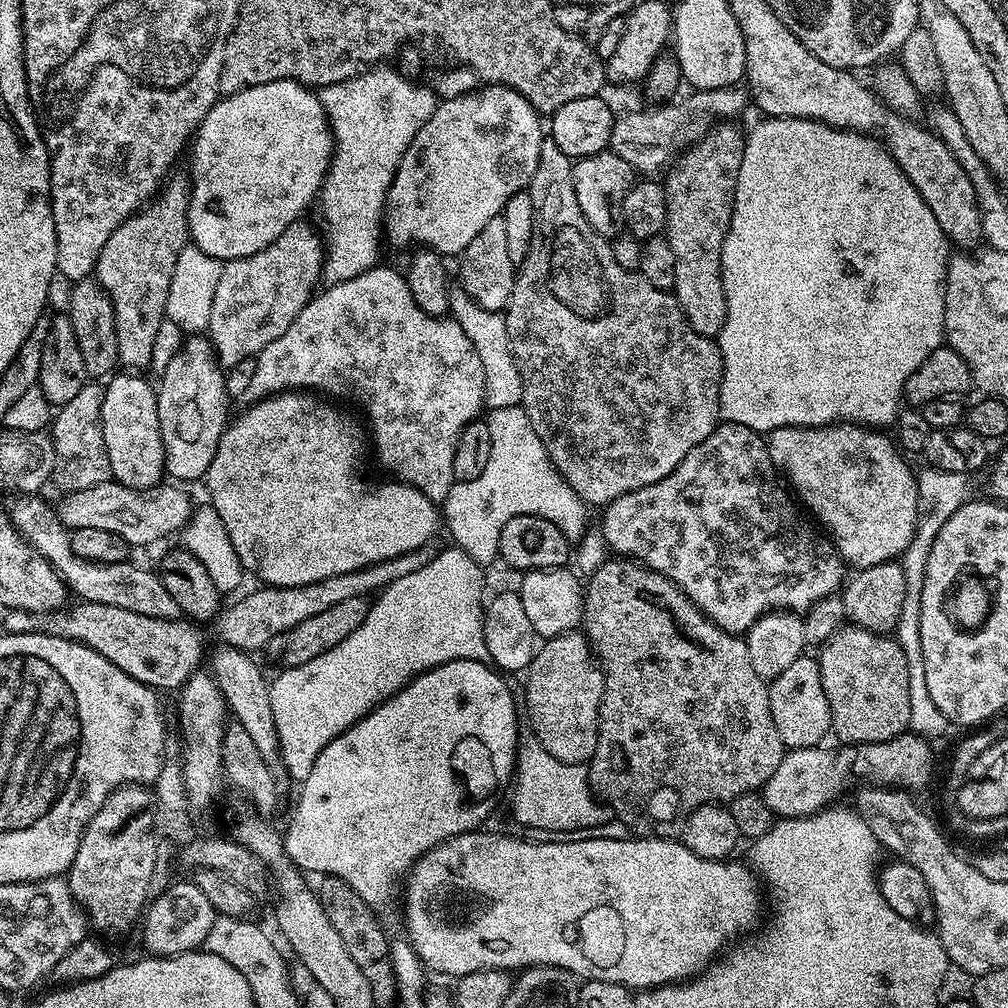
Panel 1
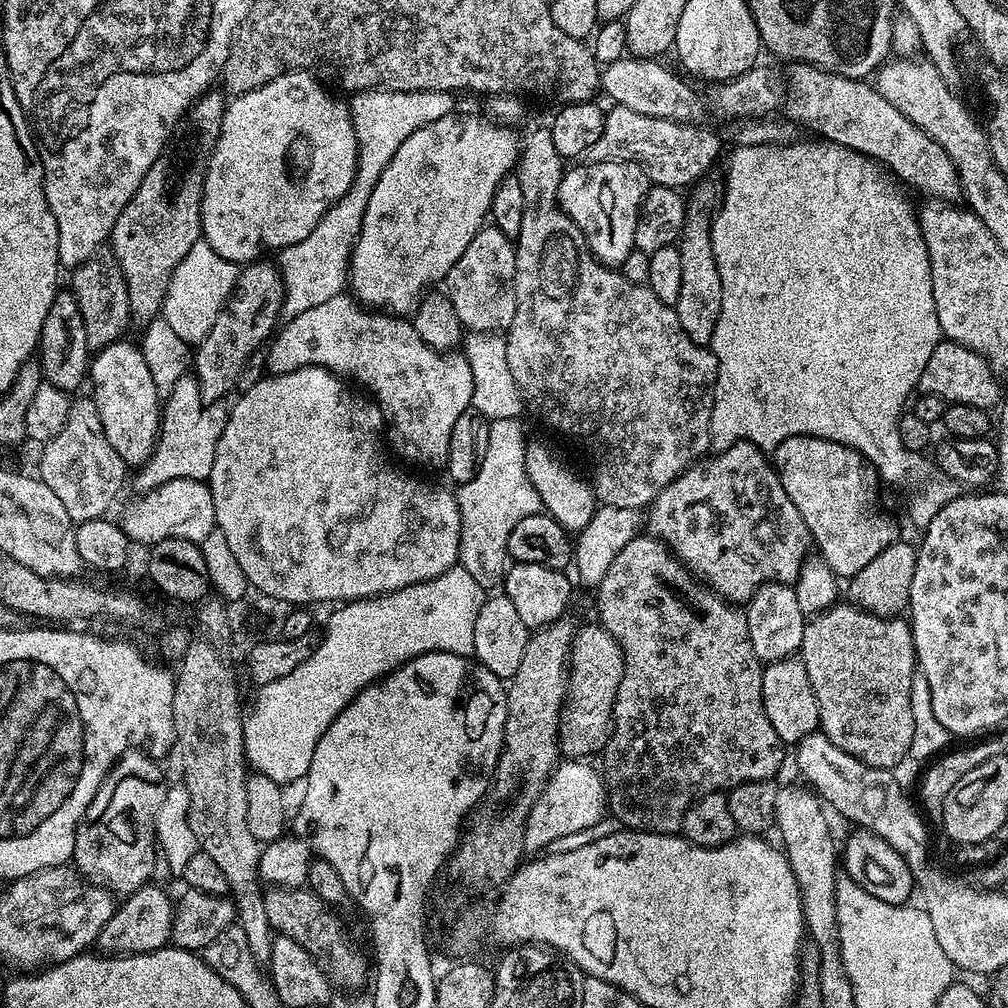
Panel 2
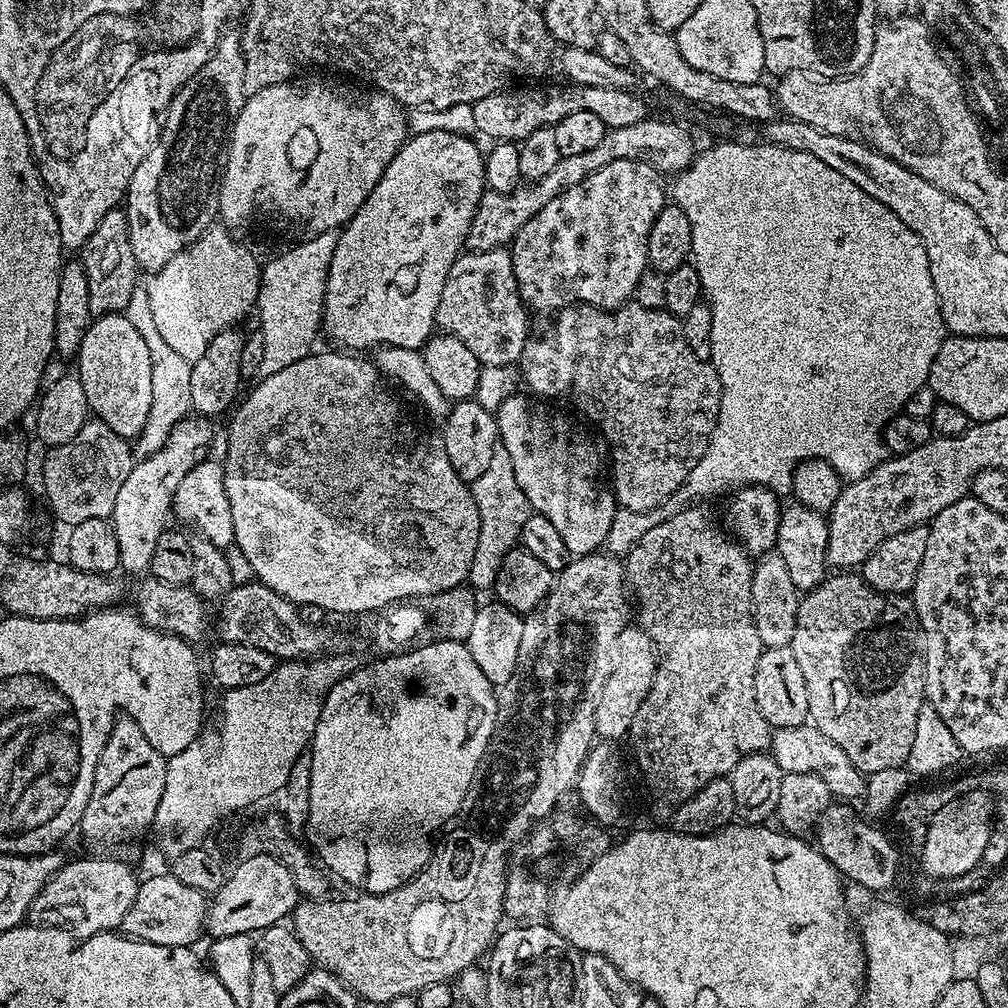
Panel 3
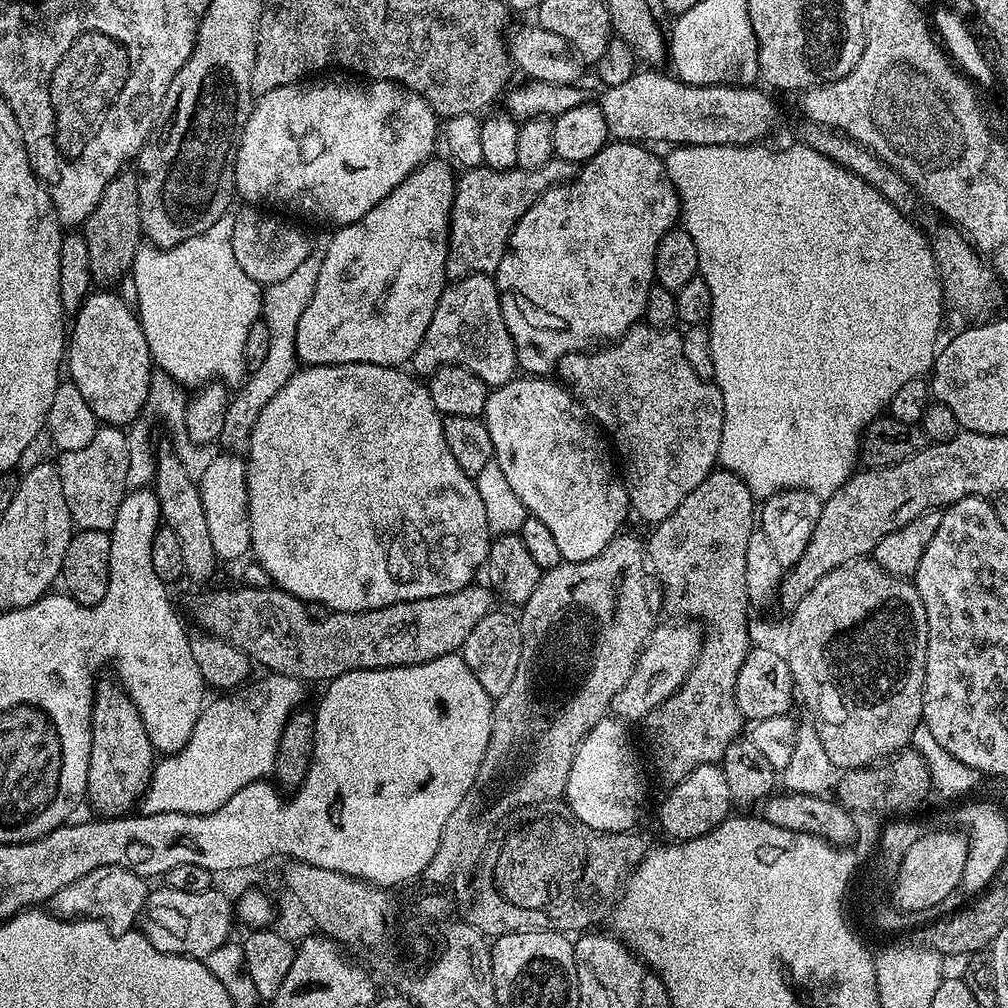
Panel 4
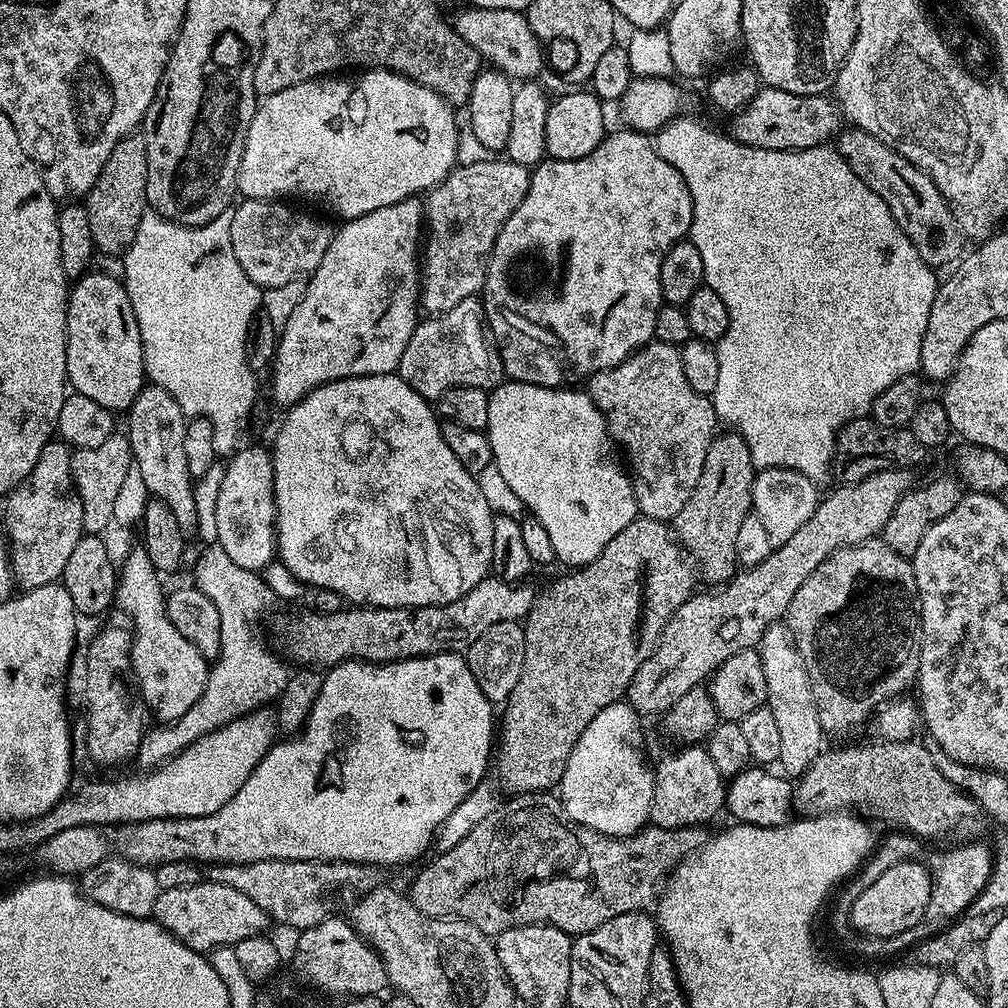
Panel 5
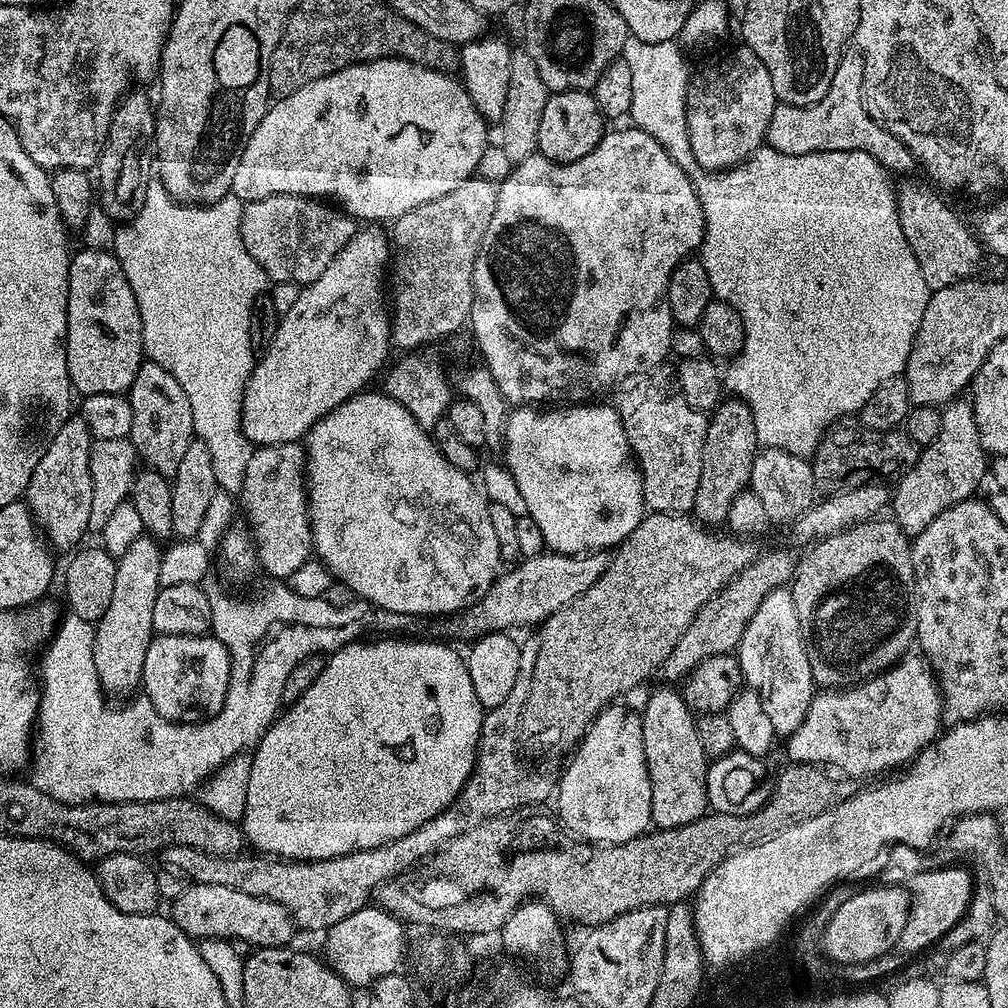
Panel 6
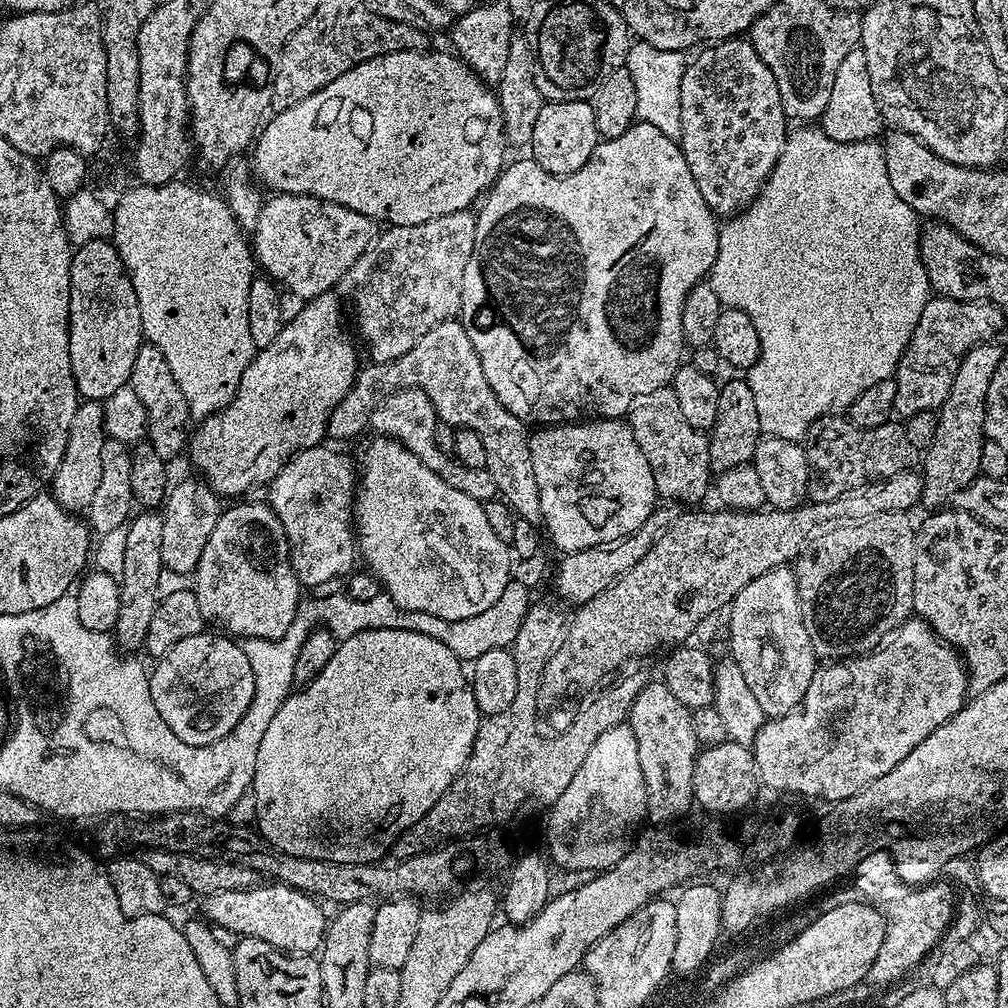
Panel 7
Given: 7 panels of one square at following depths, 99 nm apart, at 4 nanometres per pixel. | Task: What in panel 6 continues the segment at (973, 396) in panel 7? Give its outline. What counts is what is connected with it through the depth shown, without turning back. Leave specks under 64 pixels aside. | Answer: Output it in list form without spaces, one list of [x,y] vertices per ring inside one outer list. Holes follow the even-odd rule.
[[[957,398],[943,405],[940,417],[942,418],[942,430],[938,430],[938,438],[934,442],[923,445],[920,457],[914,462],[912,469],[906,475],[899,477],[895,481],[896,492],[890,496],[890,516],[895,520],[905,536],[915,538],[919,532],[926,530],[942,510],[954,506],[963,500],[971,500],[977,495],[976,487],[980,484],[980,479],[985,479],[990,468],[990,460],[984,451],[976,419],[972,413],[972,405],[967,399]]]

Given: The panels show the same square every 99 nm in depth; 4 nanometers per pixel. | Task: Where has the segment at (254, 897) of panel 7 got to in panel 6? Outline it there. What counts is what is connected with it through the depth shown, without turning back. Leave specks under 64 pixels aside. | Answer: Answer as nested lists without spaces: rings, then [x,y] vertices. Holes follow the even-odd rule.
[[[192,883],[177,900],[171,901],[170,919],[188,936],[201,940],[241,939],[256,948],[283,948],[291,945],[292,915],[278,902],[230,890],[230,886]]]

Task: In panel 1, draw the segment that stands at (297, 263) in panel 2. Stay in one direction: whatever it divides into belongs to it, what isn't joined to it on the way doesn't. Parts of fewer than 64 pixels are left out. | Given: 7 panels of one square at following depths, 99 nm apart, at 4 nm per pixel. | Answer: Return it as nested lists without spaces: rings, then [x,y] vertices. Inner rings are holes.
[[[373,66],[366,72],[359,72],[354,78],[343,80],[337,84],[331,84],[325,88],[319,89],[318,95],[324,112],[328,115],[328,125],[332,127],[332,138],[334,141],[334,155],[331,164],[328,165],[328,176],[324,179],[324,186],[320,190],[318,197],[318,208],[320,204],[320,216],[324,219],[324,228],[322,239],[324,246],[324,270],[322,280],[325,285],[337,284],[338,282],[346,282],[350,278],[354,278],[358,274],[362,274],[366,270],[377,267],[380,256],[380,240],[382,244],[382,229],[384,227],[384,203],[388,197],[388,191],[392,185],[392,179],[396,176],[396,167],[402,162],[402,154],[406,154],[407,148],[404,144],[400,144],[400,140],[372,140],[372,96],[376,96],[376,92],[380,92],[380,96],[384,96],[384,92],[388,92],[388,66]]]

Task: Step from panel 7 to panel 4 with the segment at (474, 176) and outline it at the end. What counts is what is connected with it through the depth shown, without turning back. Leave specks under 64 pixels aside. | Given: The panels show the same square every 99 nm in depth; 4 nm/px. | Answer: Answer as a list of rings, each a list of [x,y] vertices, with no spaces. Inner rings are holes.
[[[324,78],[278,86],[253,103],[236,155],[236,192],[252,206],[259,205],[259,200],[277,200],[300,216],[343,226],[374,210],[394,186],[430,159],[436,140],[438,144],[438,117],[421,96],[389,80],[355,84],[352,80],[320,79]]]

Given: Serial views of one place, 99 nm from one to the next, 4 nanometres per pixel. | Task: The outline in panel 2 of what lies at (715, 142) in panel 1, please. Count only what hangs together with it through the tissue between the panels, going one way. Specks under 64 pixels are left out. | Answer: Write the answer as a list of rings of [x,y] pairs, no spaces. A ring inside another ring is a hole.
[[[703,184],[695,189],[697,192],[687,201],[688,217],[684,223],[684,235],[678,241],[682,254],[682,294],[674,307],[678,322],[682,322],[682,330],[686,330],[694,343],[708,346],[712,343],[718,318],[722,314],[722,278],[718,278],[718,262],[714,262],[712,245],[712,218],[718,204],[718,192],[710,185]]]

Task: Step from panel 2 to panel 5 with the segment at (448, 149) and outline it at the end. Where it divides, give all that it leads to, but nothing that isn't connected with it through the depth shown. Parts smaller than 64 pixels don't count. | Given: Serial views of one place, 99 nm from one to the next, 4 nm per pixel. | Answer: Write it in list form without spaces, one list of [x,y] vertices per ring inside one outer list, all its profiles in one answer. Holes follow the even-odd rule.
[[[409,198],[382,206],[353,220],[344,220],[341,228],[333,231],[326,255],[307,277],[302,302],[298,302],[294,314],[286,318],[278,332],[276,356],[270,365],[270,373],[272,400],[281,404],[281,409],[291,408],[306,394],[310,394],[310,390],[326,382],[351,376],[386,374],[399,369],[406,342],[410,342],[418,323],[416,310],[418,312],[421,307],[424,219],[425,205],[419,199]]]

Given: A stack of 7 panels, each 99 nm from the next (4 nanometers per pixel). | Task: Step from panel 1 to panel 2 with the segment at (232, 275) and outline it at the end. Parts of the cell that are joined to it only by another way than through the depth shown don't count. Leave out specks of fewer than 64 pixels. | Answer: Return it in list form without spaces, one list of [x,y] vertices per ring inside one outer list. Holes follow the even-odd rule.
[[[260,258],[239,269],[232,296],[218,318],[214,318],[214,326],[210,326],[206,338],[194,348],[194,375],[204,401],[223,401],[223,396],[235,389],[246,358],[261,351],[265,341],[277,331],[276,319],[281,319],[283,307],[284,283],[275,263],[267,264],[264,258]]]

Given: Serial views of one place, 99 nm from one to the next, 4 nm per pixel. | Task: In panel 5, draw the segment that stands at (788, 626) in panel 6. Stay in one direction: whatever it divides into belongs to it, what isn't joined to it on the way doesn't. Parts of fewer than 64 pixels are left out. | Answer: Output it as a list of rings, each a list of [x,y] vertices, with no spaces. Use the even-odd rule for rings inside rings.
[[[783,623],[772,625],[758,645],[762,670],[766,674],[768,698],[766,707],[774,714],[774,722],[780,731],[779,767],[788,778],[799,778],[804,771],[820,757],[825,747],[826,733],[820,725],[818,710],[814,702],[814,694],[810,686],[810,678],[806,674],[806,666],[792,642],[792,633]]]

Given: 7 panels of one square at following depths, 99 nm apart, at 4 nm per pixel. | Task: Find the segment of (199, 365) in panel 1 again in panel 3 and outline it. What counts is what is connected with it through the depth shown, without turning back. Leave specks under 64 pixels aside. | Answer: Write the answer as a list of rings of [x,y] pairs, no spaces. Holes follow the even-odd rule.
[[[185,418],[174,425],[160,452],[147,459],[137,459],[132,472],[122,482],[110,523],[120,547],[119,567],[128,572],[147,573],[152,566],[152,555],[158,538],[169,527],[172,499],[186,474],[204,460],[209,459],[208,443],[212,440],[212,428],[207,419]]]

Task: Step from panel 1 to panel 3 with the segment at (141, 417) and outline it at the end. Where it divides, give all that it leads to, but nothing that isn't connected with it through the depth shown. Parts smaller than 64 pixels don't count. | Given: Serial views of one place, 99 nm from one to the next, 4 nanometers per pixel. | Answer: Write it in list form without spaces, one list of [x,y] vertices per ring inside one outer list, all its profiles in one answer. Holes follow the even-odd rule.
[[[124,314],[95,317],[82,338],[80,353],[74,357],[74,364],[80,367],[78,375],[82,382],[82,390],[86,390],[86,402],[91,415],[95,419],[106,422],[106,426],[110,426],[110,430],[114,430],[114,434],[118,434],[122,439],[135,441],[136,437],[142,434],[146,418],[149,417],[152,395],[149,349],[133,323],[128,322]]]

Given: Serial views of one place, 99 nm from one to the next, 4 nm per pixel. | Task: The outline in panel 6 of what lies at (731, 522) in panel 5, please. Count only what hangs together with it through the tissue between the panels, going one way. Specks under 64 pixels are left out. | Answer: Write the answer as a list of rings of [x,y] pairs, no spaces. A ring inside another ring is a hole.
[[[735,398],[725,399],[716,405],[708,422],[706,442],[702,446],[702,474],[694,509],[695,519],[699,523],[716,526],[712,524],[723,525],[727,521],[731,504],[749,487],[759,444],[750,406]]]

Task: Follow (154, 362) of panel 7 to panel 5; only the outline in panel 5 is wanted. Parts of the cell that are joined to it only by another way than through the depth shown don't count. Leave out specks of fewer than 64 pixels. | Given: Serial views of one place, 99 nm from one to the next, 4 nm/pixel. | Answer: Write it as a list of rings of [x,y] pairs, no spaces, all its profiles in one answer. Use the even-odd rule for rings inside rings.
[[[148,382],[140,389],[140,393],[134,398],[130,407],[126,409],[127,416],[126,435],[132,447],[132,459],[142,472],[149,497],[166,502],[166,506],[170,506],[170,511],[174,513],[174,519],[178,522],[178,526],[182,526],[182,530],[186,534],[195,533],[198,515],[195,505],[194,477],[190,474],[190,466],[186,466],[186,426],[188,420],[182,406],[178,406],[178,402],[174,402],[174,398],[170,398],[170,394],[166,390],[162,390],[162,386]]]

